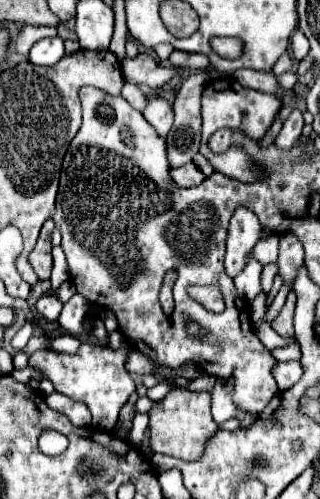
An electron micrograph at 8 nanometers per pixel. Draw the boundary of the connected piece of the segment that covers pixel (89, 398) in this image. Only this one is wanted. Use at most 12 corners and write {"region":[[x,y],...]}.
{"region":[[129,342],[38,350],[30,364],[110,432],[136,390]]}

